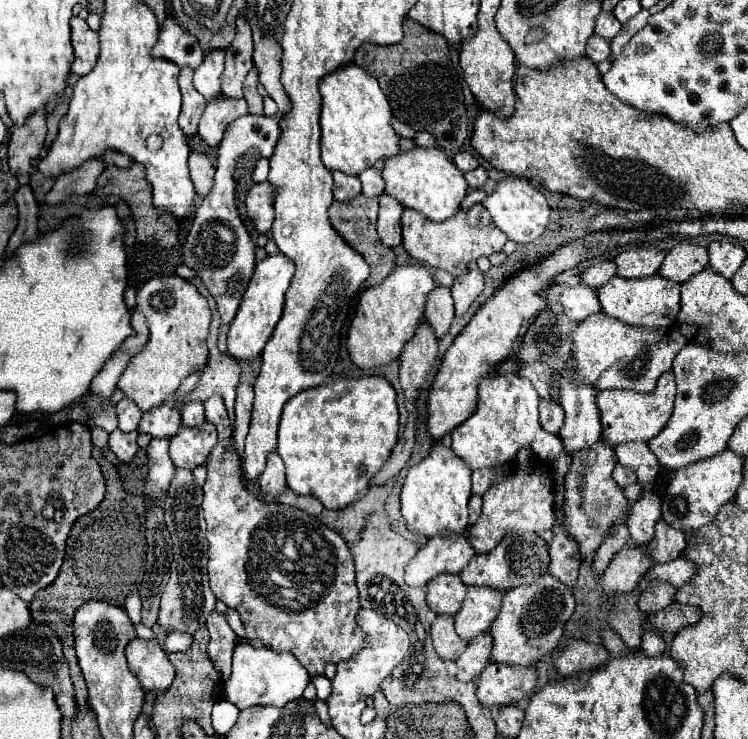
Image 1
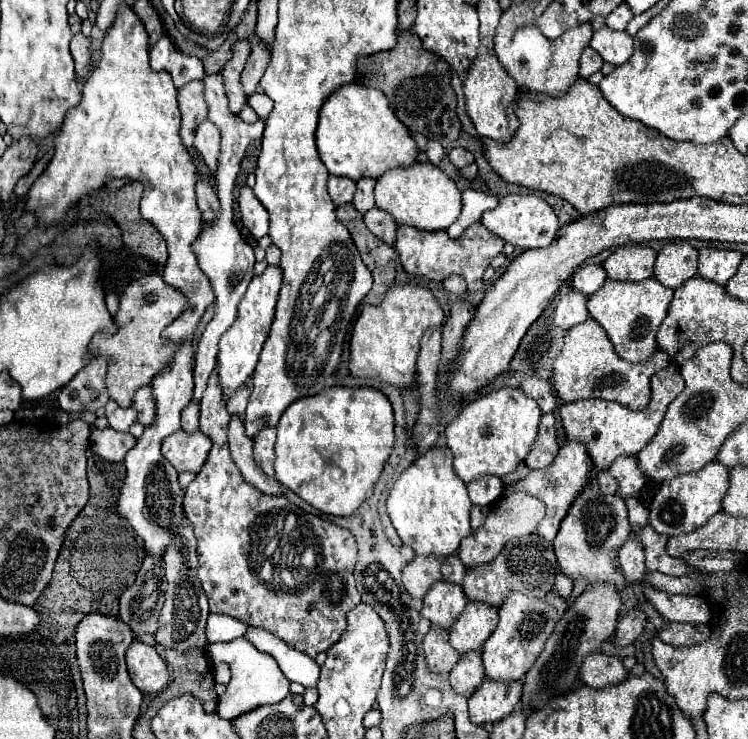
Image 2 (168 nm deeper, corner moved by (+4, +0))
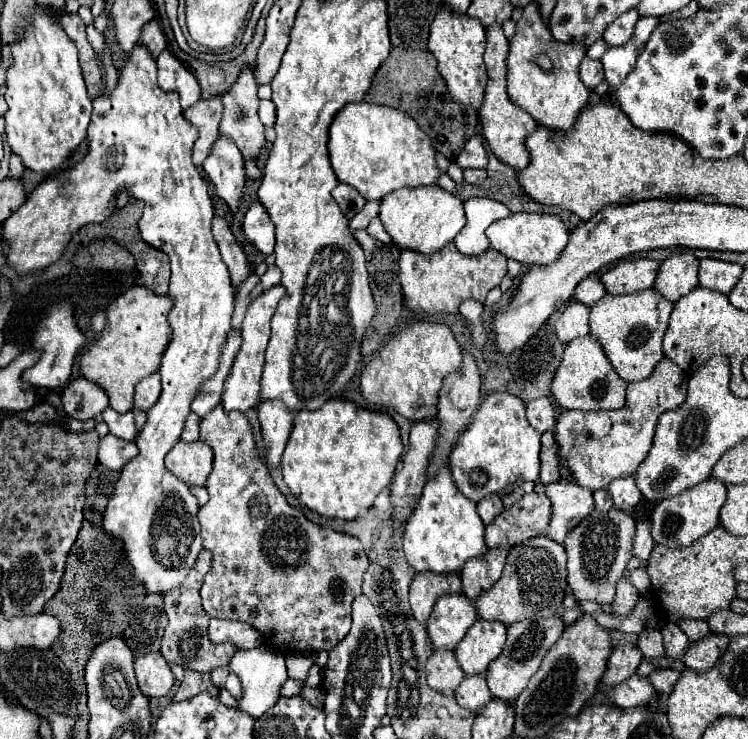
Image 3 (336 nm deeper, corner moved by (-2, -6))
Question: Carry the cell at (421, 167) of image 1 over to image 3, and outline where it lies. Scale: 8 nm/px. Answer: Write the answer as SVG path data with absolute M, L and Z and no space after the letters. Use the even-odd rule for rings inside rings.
M438 185L402 187L400 191L392 191L380 203L380 219L400 249L414 249L420 253L434 253L442 249L466 223L464 203Z

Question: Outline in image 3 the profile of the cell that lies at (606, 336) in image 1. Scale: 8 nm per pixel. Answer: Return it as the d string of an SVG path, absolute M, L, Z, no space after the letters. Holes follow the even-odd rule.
M586 335L566 345L560 367L552 379L550 391L562 409L596 411L596 409L622 409L626 405L626 387L628 381L620 379L612 363L608 363L608 357L604 355L600 341L592 335Z

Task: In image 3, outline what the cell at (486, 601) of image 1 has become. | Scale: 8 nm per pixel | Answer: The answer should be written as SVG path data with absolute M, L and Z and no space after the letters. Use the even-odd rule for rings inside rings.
M476 619L466 637L454 649L464 675L484 673L488 663L496 659L506 641L506 625L486 619Z

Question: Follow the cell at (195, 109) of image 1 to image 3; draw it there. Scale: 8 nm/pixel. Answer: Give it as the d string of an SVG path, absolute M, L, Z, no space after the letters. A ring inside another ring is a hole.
M216 95L212 99L200 99L184 111L184 117L198 129L198 139L192 147L192 161L196 167L204 163L212 143L218 139L220 115L222 115L222 101Z

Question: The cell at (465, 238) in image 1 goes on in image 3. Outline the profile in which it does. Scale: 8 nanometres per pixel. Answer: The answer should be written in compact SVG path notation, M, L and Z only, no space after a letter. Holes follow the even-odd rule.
M448 243L432 255L402 249L398 265L406 305L418 313L456 313L460 301L466 297L484 303L488 291L500 285L506 275L506 255L496 253L492 247L488 247L484 255L464 255L456 251L454 243Z

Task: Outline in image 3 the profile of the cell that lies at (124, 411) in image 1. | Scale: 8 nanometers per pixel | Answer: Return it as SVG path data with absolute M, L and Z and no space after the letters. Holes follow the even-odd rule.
M104 409L102 413L106 425L110 427L110 433L114 433L116 437L120 439L126 439L126 441L132 441L136 437L136 427L134 427L134 413L128 411L124 415L116 413L114 409Z

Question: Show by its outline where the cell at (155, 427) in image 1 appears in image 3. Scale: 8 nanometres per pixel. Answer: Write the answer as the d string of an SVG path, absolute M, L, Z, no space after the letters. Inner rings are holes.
M154 373L150 377L146 377L144 381L140 381L136 385L136 395L134 395L134 403L136 403L136 409L140 411L148 411L160 397L160 375Z

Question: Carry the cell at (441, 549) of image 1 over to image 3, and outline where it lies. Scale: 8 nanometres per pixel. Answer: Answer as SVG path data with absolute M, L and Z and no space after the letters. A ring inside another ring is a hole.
M416 573L410 585L410 607L414 617L424 623L432 613L436 599L446 593L462 593L462 579L458 573Z

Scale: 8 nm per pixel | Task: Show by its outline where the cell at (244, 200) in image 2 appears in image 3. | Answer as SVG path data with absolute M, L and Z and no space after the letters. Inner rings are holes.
M254 201L244 217L244 233L246 237L266 255L270 255L274 251L274 227L272 221L268 219L268 213L264 211L260 201Z

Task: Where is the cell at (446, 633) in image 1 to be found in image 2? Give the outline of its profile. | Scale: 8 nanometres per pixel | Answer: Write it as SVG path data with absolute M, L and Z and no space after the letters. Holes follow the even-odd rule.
M432 627L428 635L424 637L424 657L432 673L448 675L454 669L454 665L458 663L460 653L450 645L448 631Z

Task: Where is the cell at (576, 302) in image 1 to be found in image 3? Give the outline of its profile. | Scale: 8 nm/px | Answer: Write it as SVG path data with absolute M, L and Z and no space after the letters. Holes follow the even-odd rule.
M572 301L556 321L556 335L560 341L570 343L574 337L584 337L590 333L588 325L590 309L580 301Z

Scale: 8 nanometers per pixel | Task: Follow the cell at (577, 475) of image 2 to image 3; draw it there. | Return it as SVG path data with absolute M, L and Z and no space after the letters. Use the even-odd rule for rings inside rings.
M568 479L546 485L544 493L552 501L552 519L548 523L546 537L562 543L564 537L594 509L592 493Z

